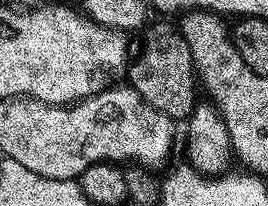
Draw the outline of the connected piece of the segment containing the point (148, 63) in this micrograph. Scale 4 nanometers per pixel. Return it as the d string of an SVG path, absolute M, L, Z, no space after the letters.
M148 23L142 29L143 45L139 53L134 53L129 67L125 73L129 81L129 87L137 90L141 98L153 110L165 114L172 122L186 121L187 115L191 113L197 103L195 88L197 92L197 77L195 65L191 63L189 46L185 42L182 31L171 24Z

